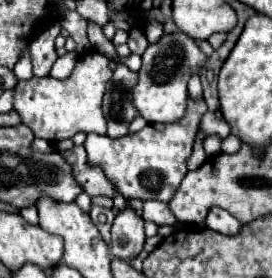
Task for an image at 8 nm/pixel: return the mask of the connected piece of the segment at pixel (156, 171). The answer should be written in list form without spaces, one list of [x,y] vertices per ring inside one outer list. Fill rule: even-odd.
[[[191,100],[185,118],[173,124],[147,124],[141,132],[127,134],[123,138],[109,138],[101,134],[87,134],[85,150],[91,164],[105,170],[107,178],[119,188],[125,198],[137,200],[161,200],[171,202],[175,190],[187,174],[185,160],[191,154],[193,140],[203,114],[207,112],[205,100]]]

